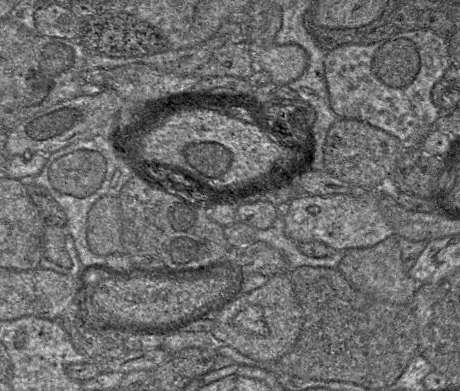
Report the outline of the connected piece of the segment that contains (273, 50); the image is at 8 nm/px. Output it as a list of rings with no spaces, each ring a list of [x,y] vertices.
[[[272,43],[255,49],[255,64],[258,69],[269,73],[271,82],[282,86],[304,73],[308,65],[308,54],[297,44]]]

